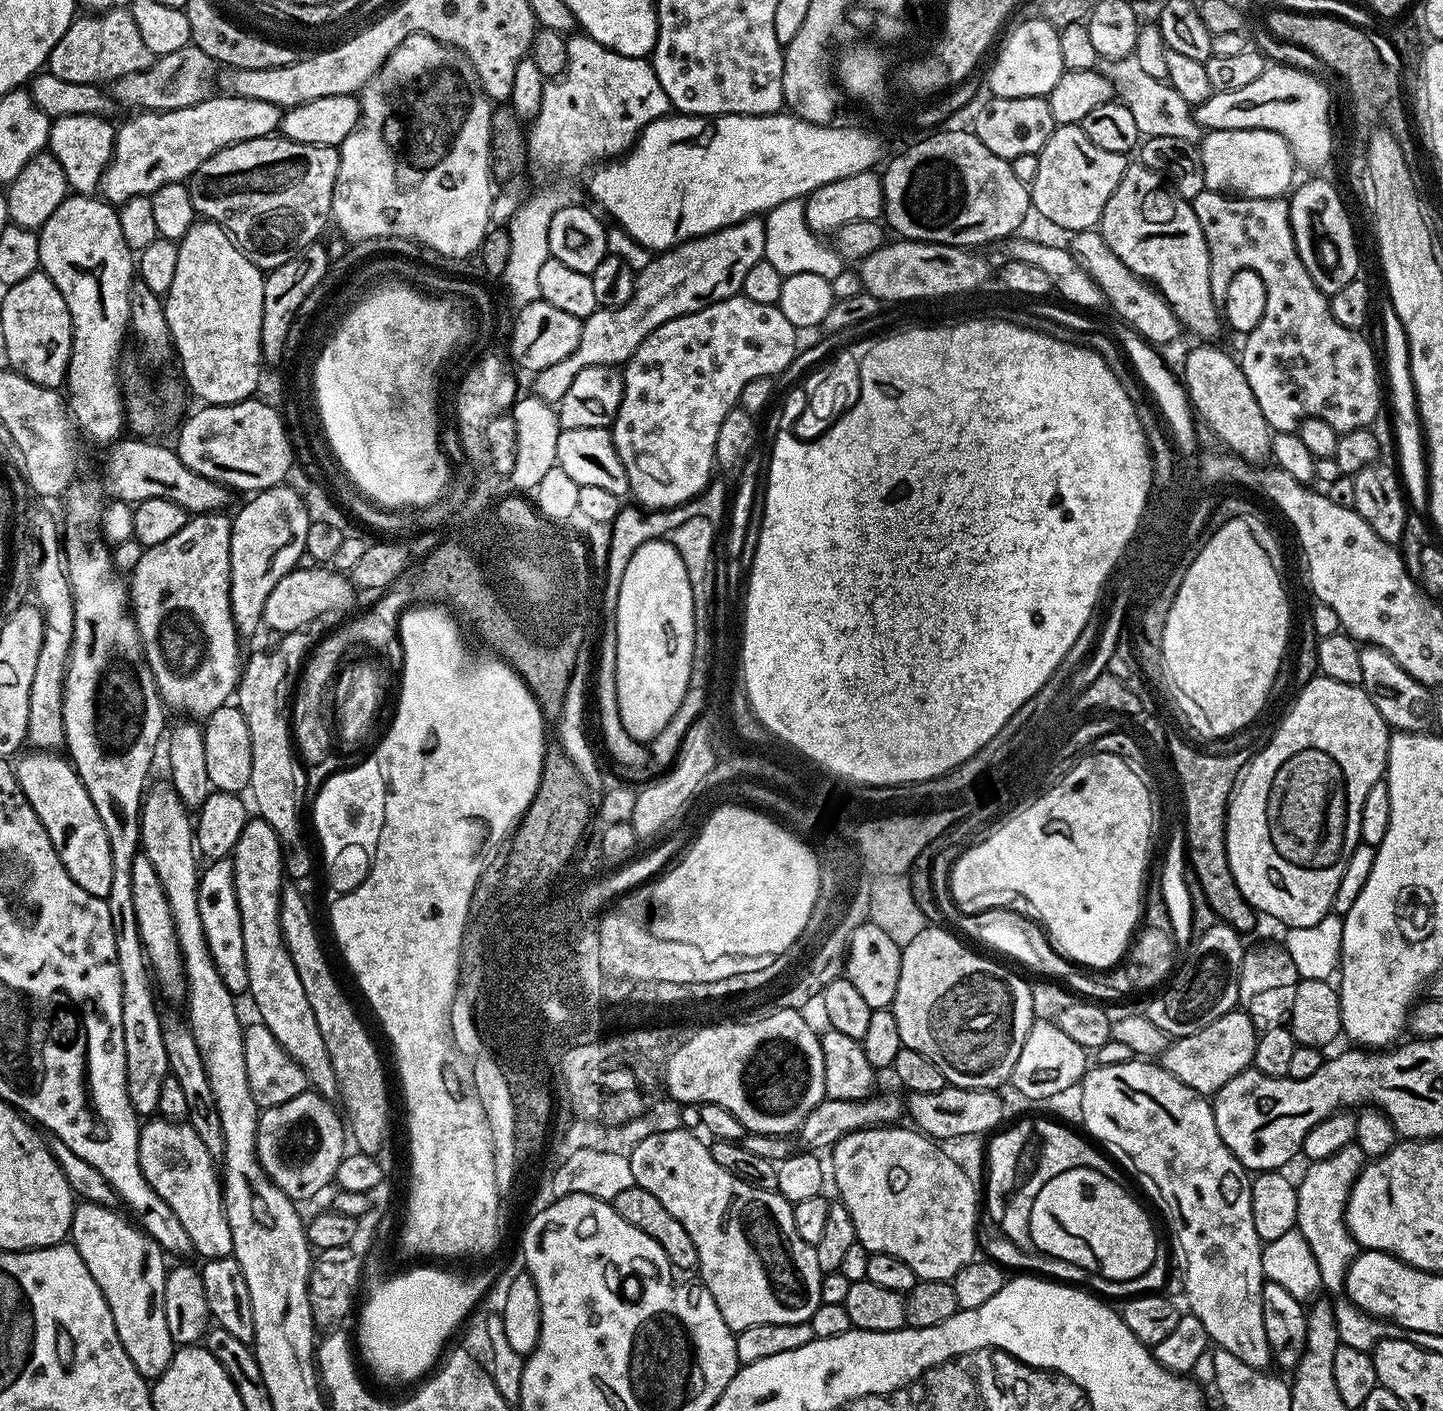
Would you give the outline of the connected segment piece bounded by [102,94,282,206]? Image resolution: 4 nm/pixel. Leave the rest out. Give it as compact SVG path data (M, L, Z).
M225 94L225 96L209 95L194 106L186 106L169 112L141 111L133 120L116 128L116 145L112 147L112 161L104 171L102 181L103 199L119 206L132 196L151 196L162 186L187 181L192 173L206 162L218 150L231 144L246 142L254 138L273 135L280 127L282 109L270 102L260 102L258 98L242 98Z

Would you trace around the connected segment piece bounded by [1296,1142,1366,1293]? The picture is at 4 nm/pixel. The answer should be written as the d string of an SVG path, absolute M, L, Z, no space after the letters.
M1353 1142L1330 1158L1309 1163L1304 1177L1298 1180L1296 1228L1306 1238L1306 1242L1310 1242L1310 1250L1314 1250L1314 1262L1318 1262L1321 1285L1332 1292L1339 1293L1343 1289L1344 1275L1358 1255L1356 1239L1350 1235L1344 1222L1344 1205L1348 1203L1352 1183L1364 1169L1365 1163L1363 1150Z

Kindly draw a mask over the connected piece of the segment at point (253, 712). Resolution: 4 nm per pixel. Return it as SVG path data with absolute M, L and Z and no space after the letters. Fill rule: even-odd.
M342 608L326 610L326 614L322 614L318 618L314 618L306 626L302 626L301 628L299 628L298 630L294 630L293 632L283 633L283 635L281 635L279 639L277 639L280 641L278 641L277 644L269 650L269 652L256 652L253 654L252 657L249 658L249 660L247 657L246 663L243 665L238 681L238 700L240 696L240 701L238 701L238 707L240 709L241 714L243 714L246 718L246 726L250 726L250 742L252 743L252 769L250 770L250 793L252 792L253 801L251 800L251 803L254 805L254 808L254 803L256 803L256 808L258 811L260 811L257 812L259 819L267 822L271 828L275 828L276 833L279 834L281 841L283 841L285 845L292 844L296 840L296 827L298 827L300 824L300 820L298 817L296 817L296 815L299 814L300 803L302 803L304 800L304 787L306 787L308 784L307 778L304 777L304 771L306 771L305 765L301 763L301 761L298 759L297 753L294 751L294 741L292 738L292 730L290 727L290 701L293 699L294 689L297 687L298 677L303 669L304 662L308 653L311 652L312 649L315 648L316 645L324 639L327 633L333 631L333 629L335 629L337 625L341 623L341 621L339 622L339 620L342 619L344 615L346 615L346 612L345 609Z

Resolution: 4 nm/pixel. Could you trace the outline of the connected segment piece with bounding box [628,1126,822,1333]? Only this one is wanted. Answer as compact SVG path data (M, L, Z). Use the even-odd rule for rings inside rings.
M675 1126L669 1132L652 1132L644 1136L628 1156L635 1187L650 1190L690 1234L694 1250L698 1250L699 1279L714 1298L726 1326L734 1333L755 1324L793 1324L811 1321L820 1305L820 1277L816 1249L802 1242L794 1226L792 1205L779 1192L758 1190L722 1170L714 1162L711 1147L696 1137L697 1133Z

